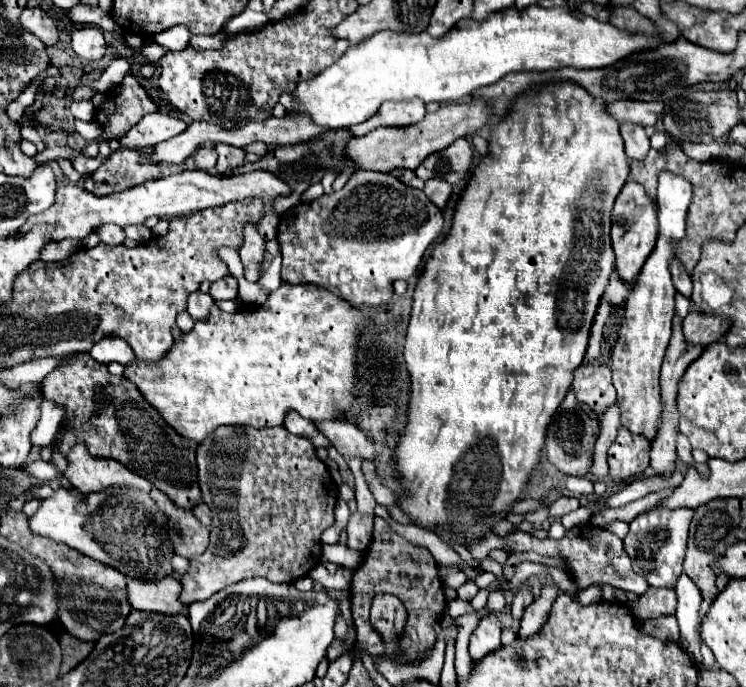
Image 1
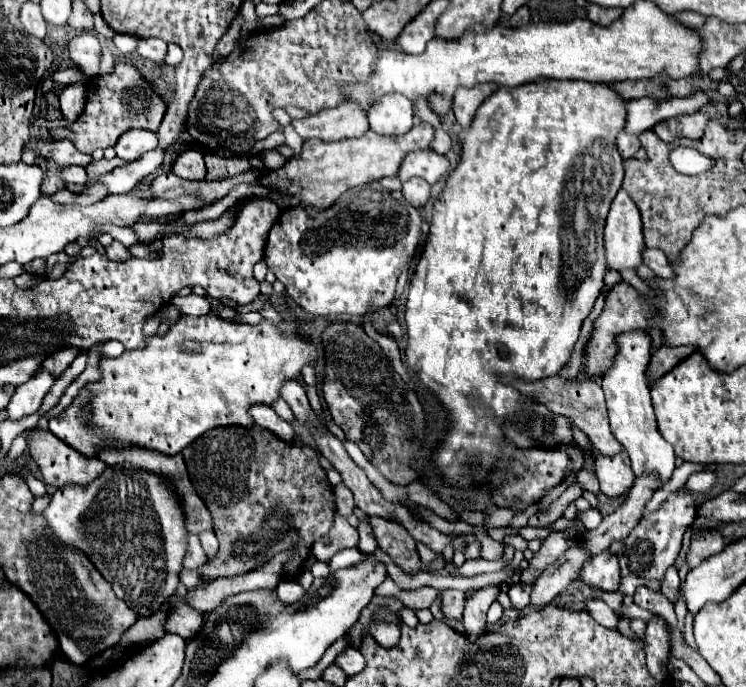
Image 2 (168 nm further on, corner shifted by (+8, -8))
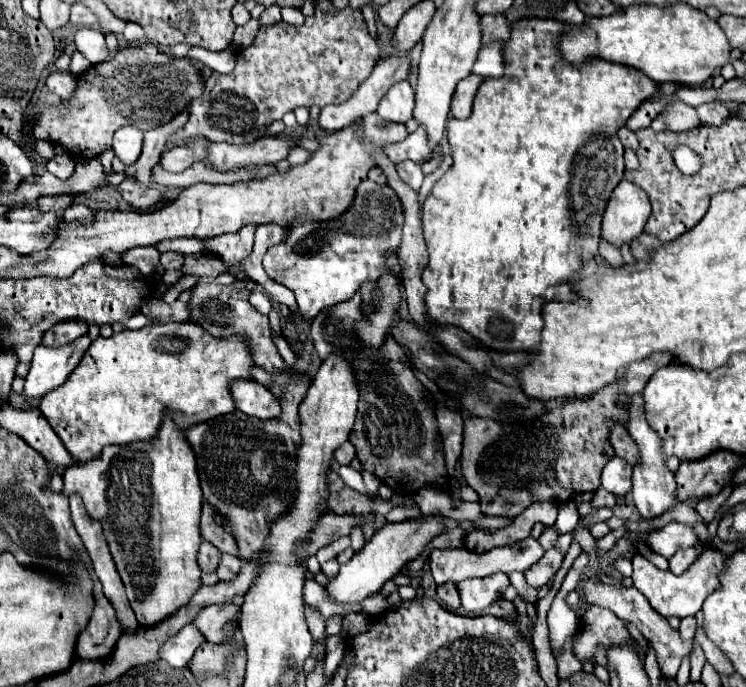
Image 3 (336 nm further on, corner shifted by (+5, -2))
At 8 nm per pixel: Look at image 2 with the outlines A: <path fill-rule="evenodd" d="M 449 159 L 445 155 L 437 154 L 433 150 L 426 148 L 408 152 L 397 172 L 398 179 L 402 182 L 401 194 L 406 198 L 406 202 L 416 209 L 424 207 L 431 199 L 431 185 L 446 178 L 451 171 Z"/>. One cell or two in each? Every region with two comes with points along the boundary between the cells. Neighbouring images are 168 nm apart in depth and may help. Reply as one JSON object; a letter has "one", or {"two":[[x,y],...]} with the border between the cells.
{"A":{"two":[[402,182],[409,177],[418,176],[422,177],[430,185]]}}

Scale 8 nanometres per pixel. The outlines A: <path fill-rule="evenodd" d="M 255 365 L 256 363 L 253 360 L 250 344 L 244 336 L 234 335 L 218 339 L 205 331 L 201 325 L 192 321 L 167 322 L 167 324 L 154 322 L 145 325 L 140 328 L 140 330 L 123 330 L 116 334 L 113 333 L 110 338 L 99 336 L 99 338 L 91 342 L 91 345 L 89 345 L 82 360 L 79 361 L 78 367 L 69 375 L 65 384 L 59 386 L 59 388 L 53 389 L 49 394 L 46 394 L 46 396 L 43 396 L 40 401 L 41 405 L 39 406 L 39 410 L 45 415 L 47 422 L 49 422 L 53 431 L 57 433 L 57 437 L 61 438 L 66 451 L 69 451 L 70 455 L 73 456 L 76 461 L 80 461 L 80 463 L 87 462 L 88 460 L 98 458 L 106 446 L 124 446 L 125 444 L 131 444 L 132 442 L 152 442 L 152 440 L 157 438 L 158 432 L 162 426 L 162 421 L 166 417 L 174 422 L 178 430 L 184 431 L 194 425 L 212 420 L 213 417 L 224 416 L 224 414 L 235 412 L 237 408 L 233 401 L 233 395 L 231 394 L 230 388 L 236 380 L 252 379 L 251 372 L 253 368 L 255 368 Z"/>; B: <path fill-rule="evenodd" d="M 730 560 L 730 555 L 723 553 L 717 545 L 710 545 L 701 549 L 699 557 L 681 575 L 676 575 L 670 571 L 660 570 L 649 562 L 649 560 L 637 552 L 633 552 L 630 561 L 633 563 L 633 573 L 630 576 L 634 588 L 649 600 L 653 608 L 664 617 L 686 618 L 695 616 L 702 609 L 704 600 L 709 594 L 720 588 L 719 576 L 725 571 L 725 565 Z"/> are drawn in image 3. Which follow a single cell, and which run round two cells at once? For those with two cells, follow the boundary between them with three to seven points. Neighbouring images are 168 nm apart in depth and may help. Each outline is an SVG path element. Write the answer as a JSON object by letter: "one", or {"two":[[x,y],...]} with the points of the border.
{"A":"one","B":"one"}

